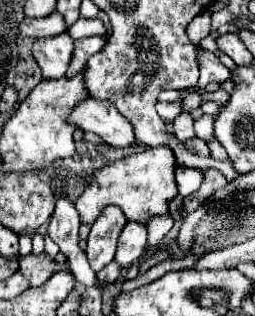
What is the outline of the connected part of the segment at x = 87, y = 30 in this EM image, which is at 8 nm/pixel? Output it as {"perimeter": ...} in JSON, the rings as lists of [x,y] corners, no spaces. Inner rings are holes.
{"perimeter":[[[79,17],[69,29],[69,35],[73,39],[81,39],[81,37],[93,37],[93,35],[101,35],[101,37],[107,37],[107,29],[105,25],[95,17],[95,19],[85,19],[85,17]]]}

